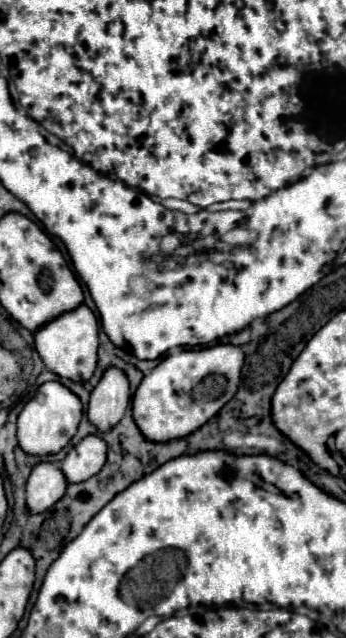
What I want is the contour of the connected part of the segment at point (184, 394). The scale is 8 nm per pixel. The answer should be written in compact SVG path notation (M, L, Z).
M215 345L201 351L181 351L167 355L133 395L133 419L147 441L165 443L181 439L205 425L235 395L241 381L243 351L235 345Z

